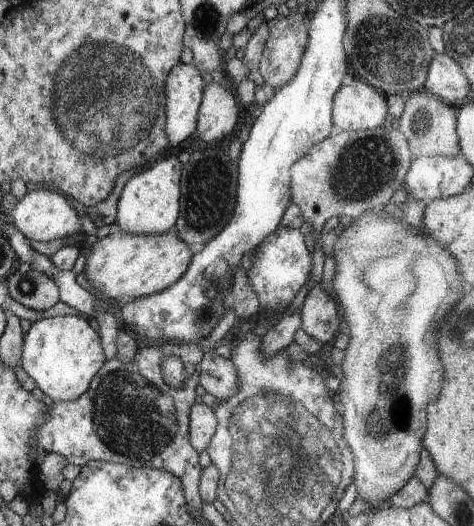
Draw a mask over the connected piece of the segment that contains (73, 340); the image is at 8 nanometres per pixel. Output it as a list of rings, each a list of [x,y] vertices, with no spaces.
[[[78,315],[43,318],[34,322],[26,333],[21,366],[44,396],[54,401],[75,401],[88,391],[98,369],[107,361],[99,334],[89,322]]]

